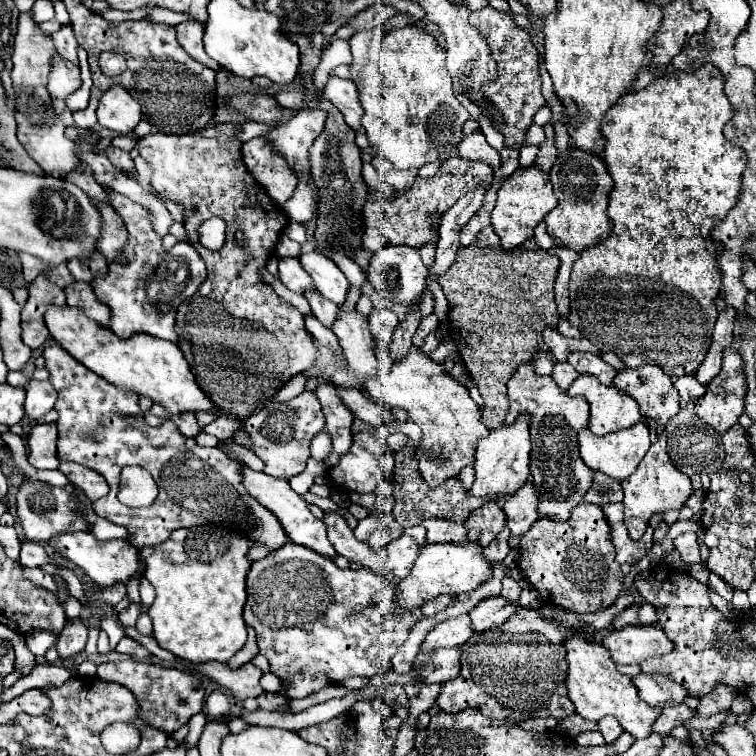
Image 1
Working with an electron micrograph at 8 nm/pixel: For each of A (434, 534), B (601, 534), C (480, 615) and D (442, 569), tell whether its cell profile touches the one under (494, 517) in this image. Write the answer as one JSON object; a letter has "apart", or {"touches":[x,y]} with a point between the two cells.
{"A":{"touches":[465,532]},"B":"apart","C":"apart","D":{"touches":[476,543]}}

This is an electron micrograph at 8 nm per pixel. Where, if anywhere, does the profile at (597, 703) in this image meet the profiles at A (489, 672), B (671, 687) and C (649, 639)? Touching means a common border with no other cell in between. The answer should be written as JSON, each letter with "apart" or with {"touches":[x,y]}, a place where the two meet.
{"A":{"touches":[566,670]},"B":{"touches":[641,698]},"C":{"touches":[609,654]}}

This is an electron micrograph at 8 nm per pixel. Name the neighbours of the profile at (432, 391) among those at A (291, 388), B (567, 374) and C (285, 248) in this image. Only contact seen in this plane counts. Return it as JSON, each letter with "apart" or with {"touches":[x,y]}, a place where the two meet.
{"A":"apart","B":"apart","C":"apart"}

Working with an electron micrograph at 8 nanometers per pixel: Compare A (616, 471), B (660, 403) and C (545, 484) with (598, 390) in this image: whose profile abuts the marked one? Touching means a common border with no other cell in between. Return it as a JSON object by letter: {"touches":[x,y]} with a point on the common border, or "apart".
{"A":{"touches":[612,432]},"B":{"touches":[631,398]},"C":{"touches":[587,404]}}

